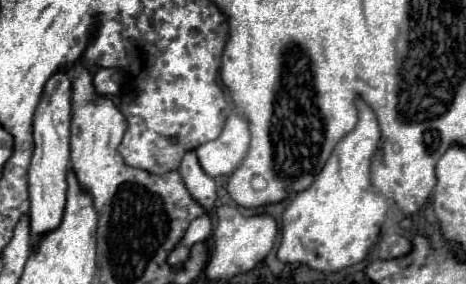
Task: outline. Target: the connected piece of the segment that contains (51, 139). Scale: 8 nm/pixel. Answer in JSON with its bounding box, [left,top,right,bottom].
[28,70,70,242]

